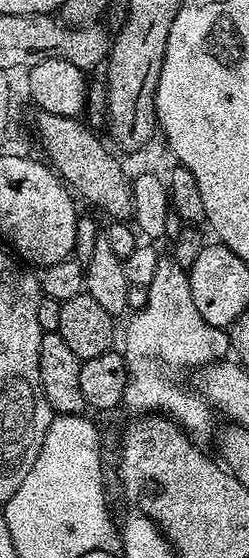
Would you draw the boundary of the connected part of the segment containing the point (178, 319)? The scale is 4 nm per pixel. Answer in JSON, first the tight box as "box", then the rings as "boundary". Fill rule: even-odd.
{"box":[123,255,231,433],"boundary":[[[162,255],[159,267],[155,267],[155,279],[147,286],[147,299],[142,309],[132,314],[129,326],[125,329],[125,349],[123,356],[127,363],[129,378],[125,388],[124,408],[134,409],[137,415],[164,415],[173,418],[186,433],[209,433],[213,429],[214,410],[204,396],[188,393],[173,382],[173,369],[191,369],[204,367],[222,360],[230,352],[231,346],[226,330],[211,327],[203,315],[199,315],[199,307],[195,307],[195,299],[191,299],[191,283],[188,272],[173,258]]]}

